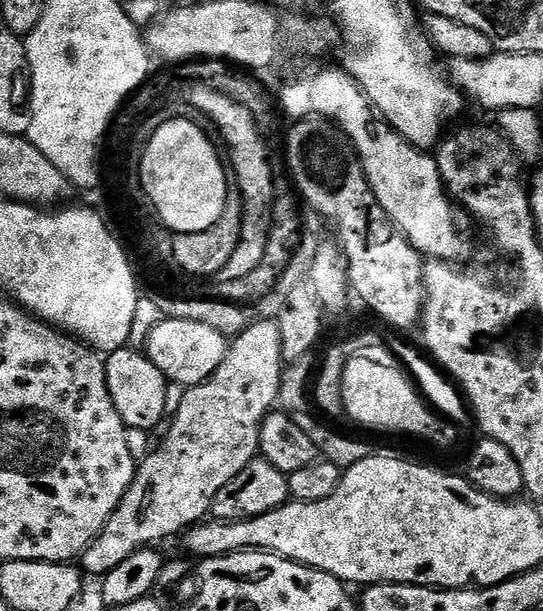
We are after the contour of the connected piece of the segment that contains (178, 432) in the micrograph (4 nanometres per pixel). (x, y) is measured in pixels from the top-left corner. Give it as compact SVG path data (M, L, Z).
M264 319L261 323L249 322L248 328L231 340L222 365L205 383L189 387L180 396L180 403L167 424L168 436L160 443L160 448L149 450L148 455L138 463L136 476L126 489L126 497L114 509L110 521L98 533L98 537L80 556L78 563L83 574L103 577L108 575L126 557L138 553L143 547L160 545L171 535L179 536L197 526L211 512L214 497L222 485L230 485L250 461L257 458L260 449L260 426L268 412L277 406L280 398L280 376L284 373L286 360L282 353L282 333L279 322Z

